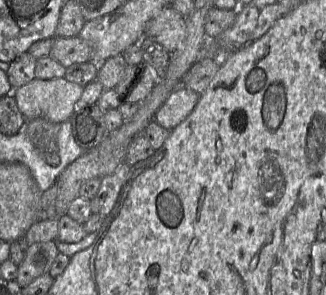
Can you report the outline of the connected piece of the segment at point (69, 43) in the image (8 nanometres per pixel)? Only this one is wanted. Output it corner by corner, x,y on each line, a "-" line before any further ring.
78,35
54,37
49,56
67,68
75,63
91,61
92,54
89,42

